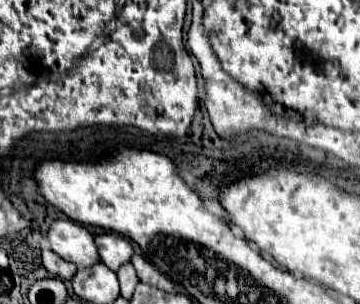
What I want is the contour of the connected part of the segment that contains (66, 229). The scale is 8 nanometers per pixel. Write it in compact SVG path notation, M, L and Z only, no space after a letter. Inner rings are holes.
M71 219L53 221L47 231L47 239L53 253L69 263L75 263L77 267L91 267L99 261L93 235L83 225L77 225Z

